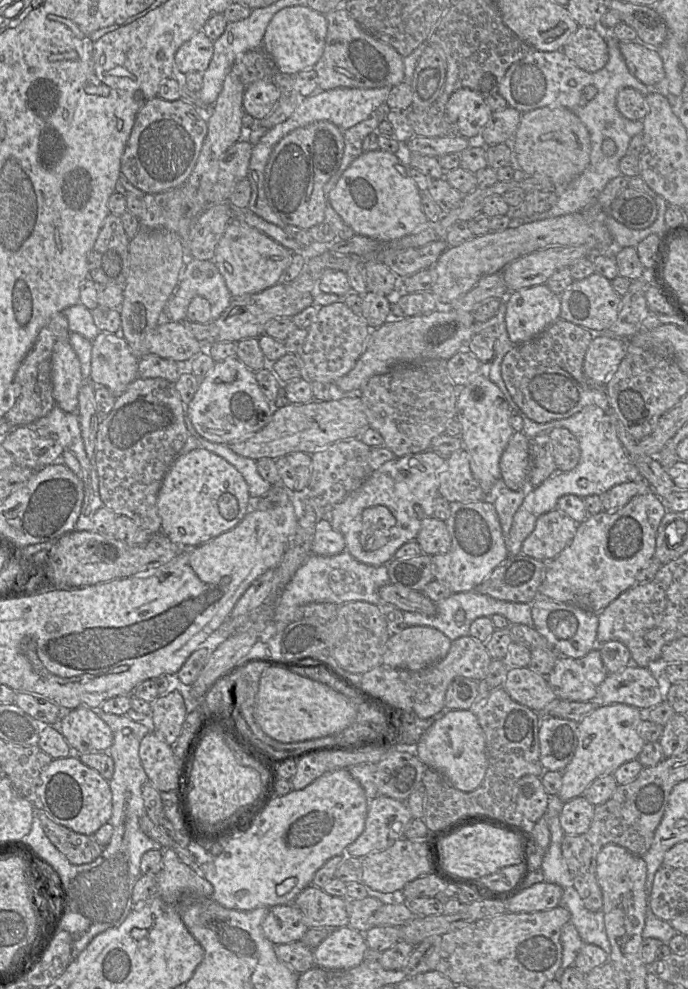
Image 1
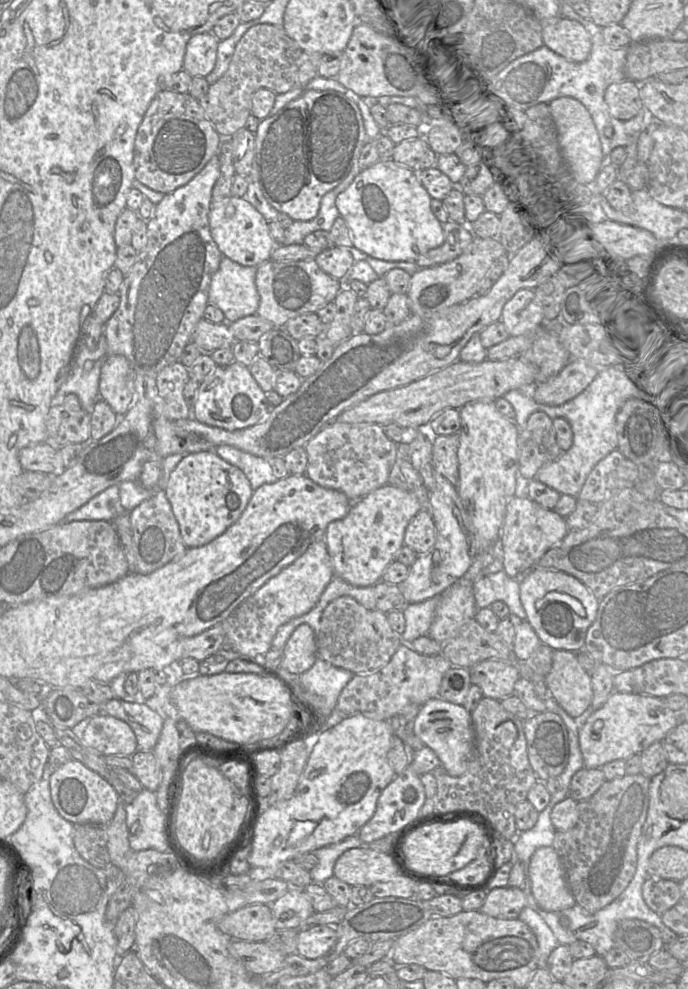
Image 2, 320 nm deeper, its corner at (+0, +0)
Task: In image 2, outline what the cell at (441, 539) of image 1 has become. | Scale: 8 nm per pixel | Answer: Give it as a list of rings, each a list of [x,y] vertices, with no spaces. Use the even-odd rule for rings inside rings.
[[[428,508],[420,510],[409,522],[404,533],[404,545],[417,555],[429,552],[436,541],[436,529]]]

